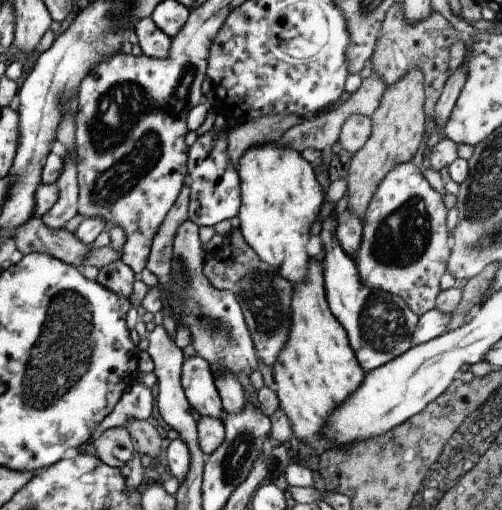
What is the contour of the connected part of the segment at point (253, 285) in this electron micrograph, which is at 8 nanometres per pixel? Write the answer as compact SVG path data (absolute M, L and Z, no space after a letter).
M232 228L223 237L221 245L217 249L206 251L202 258L202 267L208 282L218 290L231 291L237 298L256 356L263 365L271 367L289 335L291 284L279 277L273 267L269 267L257 257L245 243L239 229Z

